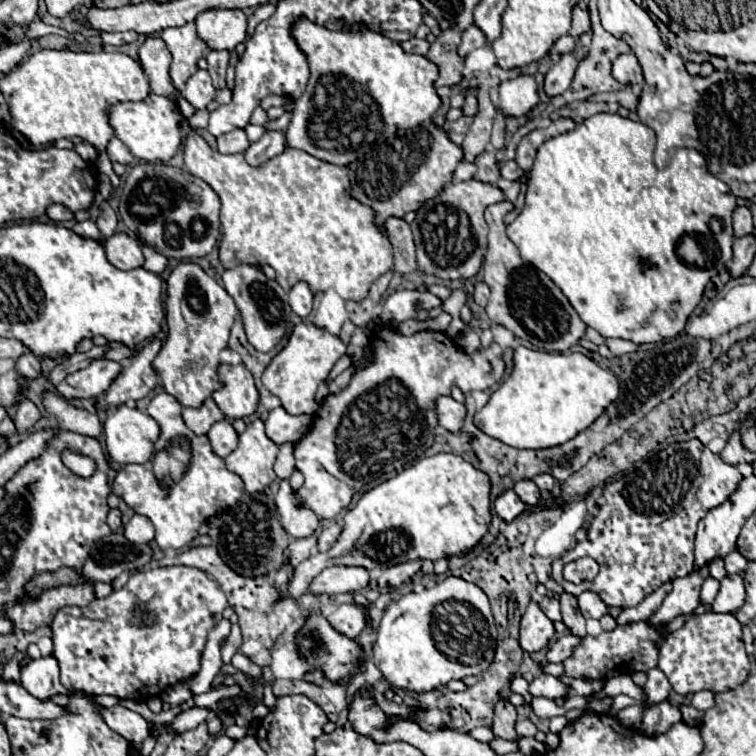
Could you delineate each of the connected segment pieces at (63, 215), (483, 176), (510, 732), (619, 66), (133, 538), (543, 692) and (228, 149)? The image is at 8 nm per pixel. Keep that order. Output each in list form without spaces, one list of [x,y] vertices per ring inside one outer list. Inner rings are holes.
[[[54,203],[54,205],[48,207],[48,217],[50,217],[52,221],[64,223],[64,221],[72,221],[72,219],[74,219],[74,213],[72,213],[68,207],[64,207],[64,205],[60,205],[60,203]]]
[[[490,151],[480,153],[474,159],[474,165],[476,165],[474,179],[484,181],[484,183],[490,183],[490,185],[496,185],[498,183],[500,169],[498,169],[498,161],[496,161],[496,153],[490,153]]]
[[[500,697],[500,701],[494,707],[494,725],[492,725],[494,735],[508,741],[518,739],[514,723],[516,723],[516,707],[508,699]]]
[[[634,53],[620,55],[612,65],[612,75],[618,83],[624,83],[624,85],[638,85],[644,81],[642,67]]]
[[[134,515],[124,527],[124,535],[130,543],[150,543],[154,539],[154,525],[144,515]]]
[[[542,673],[540,677],[536,677],[536,679],[530,683],[530,693],[532,693],[534,697],[548,697],[548,699],[562,697],[562,699],[566,699],[566,697],[570,695],[570,687],[568,687],[566,683],[562,683],[560,679]]]
[[[234,129],[218,137],[218,151],[220,153],[244,153],[250,145],[244,129]]]

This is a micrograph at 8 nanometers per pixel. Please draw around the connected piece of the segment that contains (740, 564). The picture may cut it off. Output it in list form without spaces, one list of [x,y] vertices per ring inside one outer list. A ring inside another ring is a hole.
[[[732,551],[730,555],[726,555],[724,559],[724,569],[728,575],[734,575],[734,573],[742,573],[746,569],[748,561],[738,553],[738,551]]]

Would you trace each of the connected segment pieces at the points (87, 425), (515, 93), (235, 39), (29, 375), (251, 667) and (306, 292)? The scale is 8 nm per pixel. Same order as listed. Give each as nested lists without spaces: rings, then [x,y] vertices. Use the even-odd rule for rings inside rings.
[[[52,391],[42,393],[42,403],[44,403],[44,409],[48,411],[48,415],[54,417],[54,421],[60,429],[76,431],[76,433],[82,433],[88,437],[102,435],[102,423],[98,421],[98,415],[94,411],[74,407]]]
[[[518,75],[500,83],[498,109],[508,117],[526,115],[538,101],[538,81],[534,75]]]
[[[206,9],[196,17],[196,31],[210,49],[234,51],[246,39],[248,19],[240,9]]]
[[[20,355],[16,359],[16,371],[26,379],[34,379],[40,373],[40,361],[34,355]]]
[[[236,653],[236,655],[232,657],[232,665],[234,665],[234,667],[240,667],[244,673],[252,673],[254,677],[260,675],[260,667],[254,665],[254,663],[252,663],[246,655],[242,655],[242,653]]]
[[[298,281],[290,291],[290,307],[296,315],[300,317],[306,317],[310,311],[312,311],[312,291],[308,287],[308,283],[304,281]]]

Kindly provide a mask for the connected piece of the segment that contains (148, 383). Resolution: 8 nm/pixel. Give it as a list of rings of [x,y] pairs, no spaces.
[[[152,339],[138,351],[114,379],[112,387],[98,399],[98,409],[114,409],[128,399],[136,401],[158,385],[158,373],[152,367],[154,357],[162,349],[162,339]]]

